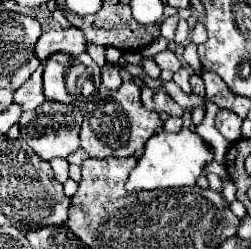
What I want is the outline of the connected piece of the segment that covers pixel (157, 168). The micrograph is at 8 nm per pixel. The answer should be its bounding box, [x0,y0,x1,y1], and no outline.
[126,128,214,192]

